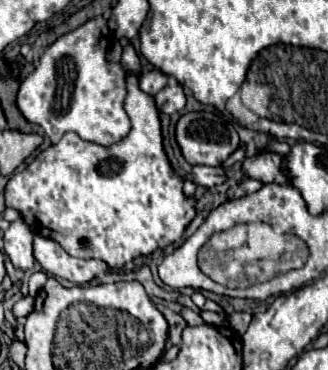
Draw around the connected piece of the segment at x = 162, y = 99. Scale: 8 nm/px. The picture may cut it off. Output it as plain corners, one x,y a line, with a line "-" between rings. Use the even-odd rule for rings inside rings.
168,76
166,88
162,88
162,92
158,92
156,96
156,106
160,112
164,114
174,114
180,112
186,106
186,96
184,96
184,88
172,76

